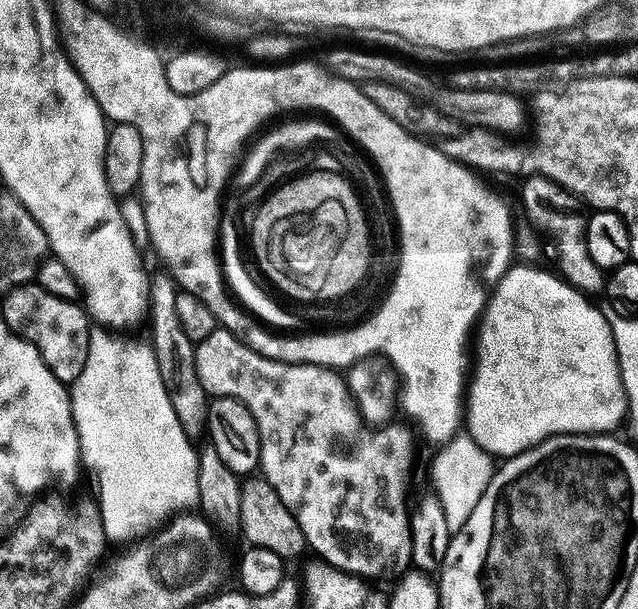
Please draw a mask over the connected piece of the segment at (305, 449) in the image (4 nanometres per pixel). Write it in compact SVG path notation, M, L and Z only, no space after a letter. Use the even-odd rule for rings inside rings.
M219 326L214 330L214 334L210 334L210 338L196 344L196 369L204 391L208 393L209 397L229 396L242 402L242 406L246 406L246 410L250 410L260 435L259 471L262 473L262 478L266 482L270 482L270 486L274 486L274 494L278 494L278 498L282 498L282 502L286 502L286 510L290 510L290 514L294 514L298 526L302 526L305 545L311 551L313 548L320 555L319 559L323 563L330 564L342 572L348 572L351 576L361 578L384 576L391 568L404 570L409 567L412 559L412 539L408 530L410 508L409 505L404 505L404 486L408 480L408 440L406 437L399 436L394 429L388 428L389 426L381 427L379 430L369 430L355 408L347 383L341 377L339 380L336 377L339 375L335 371L329 368L319 368L316 364L287 364L271 360L250 350L250 346L246 346L237 336Z

